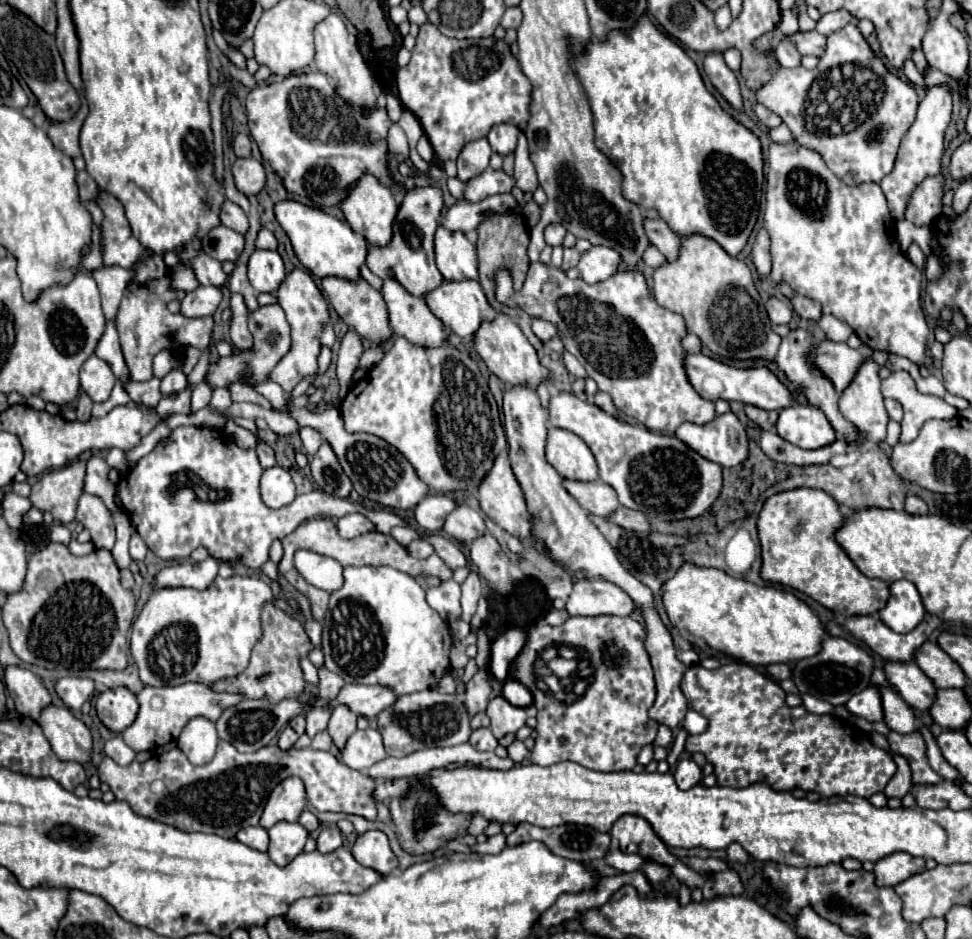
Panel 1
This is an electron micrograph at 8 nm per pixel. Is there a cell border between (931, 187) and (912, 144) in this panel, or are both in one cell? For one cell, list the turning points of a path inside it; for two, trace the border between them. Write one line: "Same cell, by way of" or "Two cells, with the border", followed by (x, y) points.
Two cells, with the border (904, 219), (908, 200), (916, 186), (919, 186), (926, 178), (933, 178), (940, 174)

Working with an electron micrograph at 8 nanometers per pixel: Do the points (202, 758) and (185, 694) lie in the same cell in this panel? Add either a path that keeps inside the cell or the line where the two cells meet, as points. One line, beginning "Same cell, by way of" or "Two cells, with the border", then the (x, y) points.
Two cells, with the border (176, 741), (182, 733), (184, 726), (196, 716), (204, 716), (204, 718), (208, 718), (208, 720), (212, 720), (215, 723)

